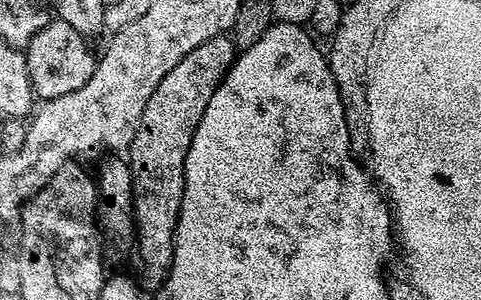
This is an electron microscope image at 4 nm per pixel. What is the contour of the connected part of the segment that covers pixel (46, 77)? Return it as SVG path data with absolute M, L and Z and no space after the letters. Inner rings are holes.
M54 17L48 26L31 43L26 44L24 54L28 65L28 77L34 86L35 96L39 100L64 97L64 93L76 93L80 85L92 77L96 66L96 51L89 47L87 40L68 21Z

